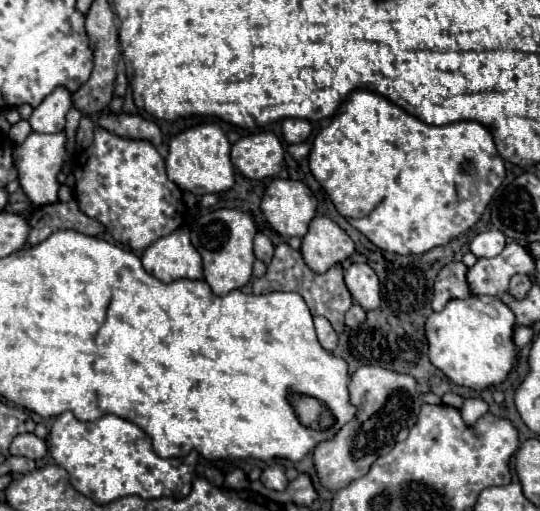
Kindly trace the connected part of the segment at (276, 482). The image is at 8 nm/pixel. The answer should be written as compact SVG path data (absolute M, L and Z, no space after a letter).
M272 464L272 466L268 466L268 468L262 472L260 480L262 480L262 484L264 484L266 488L270 488L270 490L278 490L278 492L284 492L286 486L288 486L288 478L286 478L284 468L282 468L280 464Z

